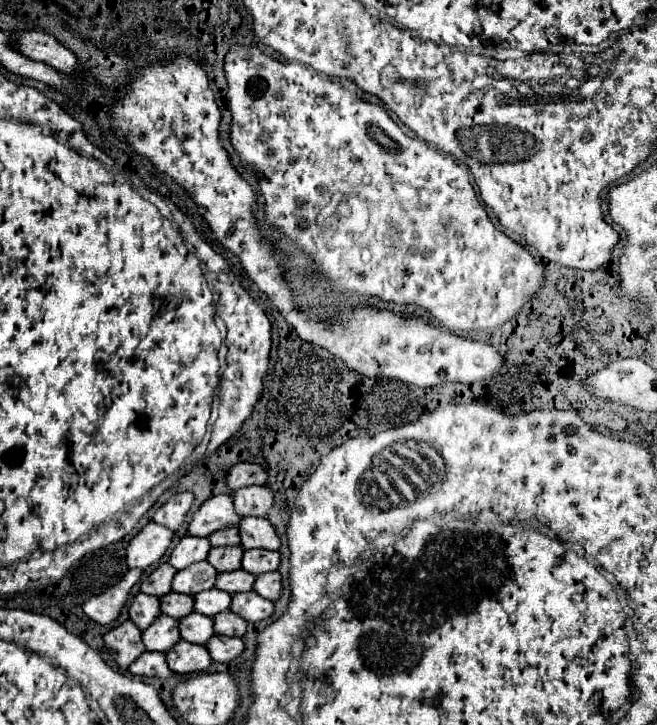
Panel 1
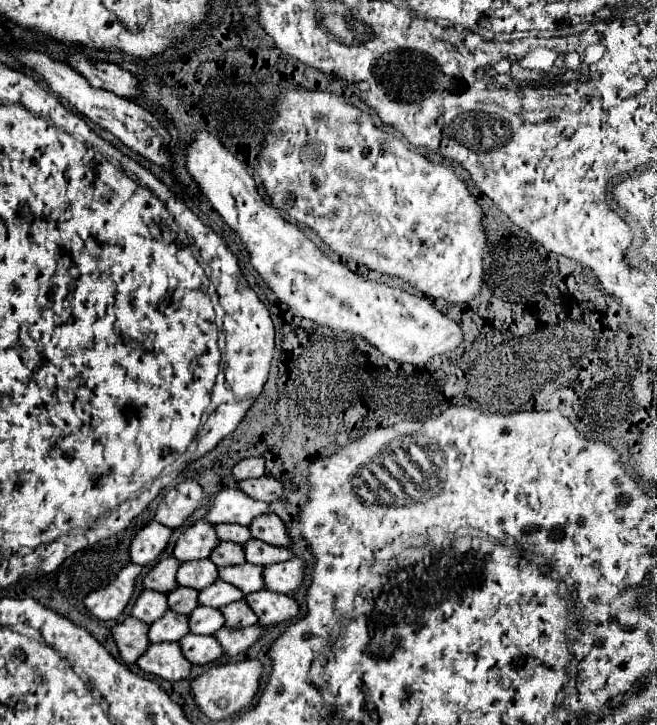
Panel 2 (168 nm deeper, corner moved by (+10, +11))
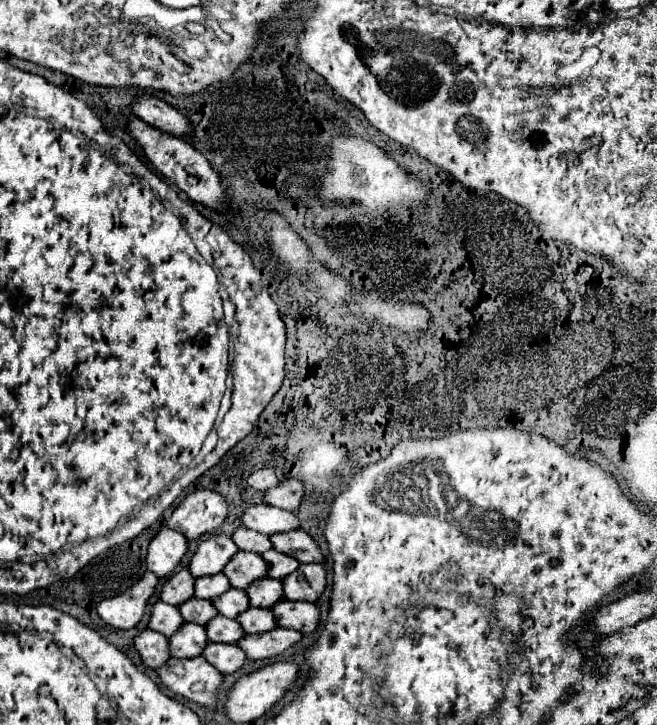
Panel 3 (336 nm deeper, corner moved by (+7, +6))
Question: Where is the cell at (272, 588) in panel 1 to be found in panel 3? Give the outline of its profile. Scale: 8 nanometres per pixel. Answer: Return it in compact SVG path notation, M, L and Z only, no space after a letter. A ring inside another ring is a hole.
M300 564L296 572L284 578L284 596L288 600L316 602L326 588L324 564Z

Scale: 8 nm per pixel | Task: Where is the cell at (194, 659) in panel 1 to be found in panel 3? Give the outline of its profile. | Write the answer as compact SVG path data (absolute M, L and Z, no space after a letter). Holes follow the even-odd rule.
M210 642L206 646L206 650L204 650L204 658L214 668L218 668L222 674L232 674L232 672L236 672L244 664L246 654L236 644L212 644Z

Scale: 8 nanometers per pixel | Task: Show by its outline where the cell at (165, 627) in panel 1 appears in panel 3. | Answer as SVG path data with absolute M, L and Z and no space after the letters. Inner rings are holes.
M182 624L182 628L170 638L170 652L176 658L196 658L202 656L208 644L206 630L198 624Z

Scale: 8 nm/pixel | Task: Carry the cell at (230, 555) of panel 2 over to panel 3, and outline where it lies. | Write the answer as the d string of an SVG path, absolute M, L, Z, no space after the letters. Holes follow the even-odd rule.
M238 552L228 566L224 568L224 574L228 576L230 584L238 590L246 590L254 580L260 580L268 574L268 566L262 560L260 554L254 552Z

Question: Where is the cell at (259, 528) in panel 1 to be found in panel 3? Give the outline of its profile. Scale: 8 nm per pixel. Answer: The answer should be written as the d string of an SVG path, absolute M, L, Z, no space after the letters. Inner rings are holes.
M302 528L284 532L284 534L274 534L274 536L270 536L270 542L274 544L276 550L280 550L280 552L292 556L292 558L296 558L302 564L324 562L324 554L320 552L318 544Z

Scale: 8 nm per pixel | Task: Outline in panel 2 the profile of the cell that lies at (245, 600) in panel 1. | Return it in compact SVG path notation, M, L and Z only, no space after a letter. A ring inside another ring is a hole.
M261 589L257 593L247 593L243 597L243 601L249 603L253 611L257 611L261 625L287 621L287 619L295 617L299 611L297 603L291 597L287 597L283 593L273 593L269 589Z

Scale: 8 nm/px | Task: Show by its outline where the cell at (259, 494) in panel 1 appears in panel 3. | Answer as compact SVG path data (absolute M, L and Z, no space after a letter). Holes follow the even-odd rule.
M290 478L290 480L284 480L280 486L276 486L274 490L268 490L264 494L264 502L282 510L296 512L302 502L302 496L304 496L304 484L300 480Z

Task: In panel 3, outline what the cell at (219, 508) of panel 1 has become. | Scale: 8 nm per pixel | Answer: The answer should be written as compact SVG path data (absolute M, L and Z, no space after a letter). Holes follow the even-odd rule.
M260 504L260 506L250 506L244 512L244 526L256 532L262 532L266 536L272 536L278 532L296 530L292 526L300 528L300 520L292 512L286 512L268 504Z

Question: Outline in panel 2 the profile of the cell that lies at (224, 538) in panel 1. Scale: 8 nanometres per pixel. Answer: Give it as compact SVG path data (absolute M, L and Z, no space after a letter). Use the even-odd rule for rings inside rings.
M219 523L215 525L215 533L219 541L233 541L233 543L247 543L251 539L251 533L247 527L237 523Z

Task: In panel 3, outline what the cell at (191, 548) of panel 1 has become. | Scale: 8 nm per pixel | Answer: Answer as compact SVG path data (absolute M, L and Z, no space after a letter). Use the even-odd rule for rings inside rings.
M218 534L200 542L196 554L190 560L192 576L200 578L200 576L212 576L212 574L222 572L224 566L232 560L232 556L238 550L240 548L232 542L232 538L224 534Z

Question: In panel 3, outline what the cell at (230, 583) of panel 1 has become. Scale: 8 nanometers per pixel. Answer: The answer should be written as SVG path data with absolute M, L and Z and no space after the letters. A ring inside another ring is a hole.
M262 578L256 580L248 590L250 606L254 608L270 608L276 602L284 600L284 590L282 590L282 580L272 580L272 578Z

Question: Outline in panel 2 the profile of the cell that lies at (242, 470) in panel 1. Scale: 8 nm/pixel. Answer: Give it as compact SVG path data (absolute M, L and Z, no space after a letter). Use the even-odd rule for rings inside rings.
M247 457L241 459L233 469L231 469L235 481L243 481L249 477L261 477L265 475L265 467L263 467L263 459L261 457Z

